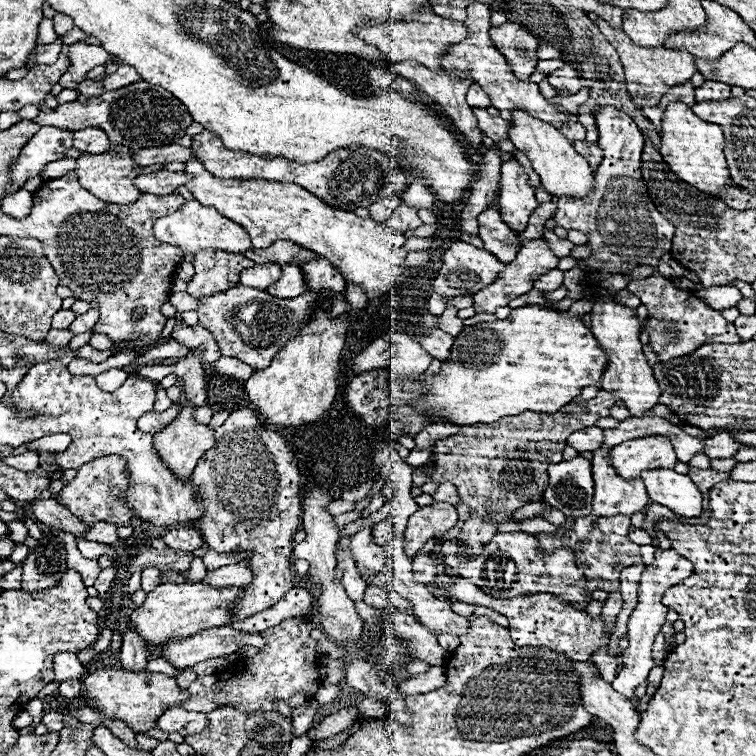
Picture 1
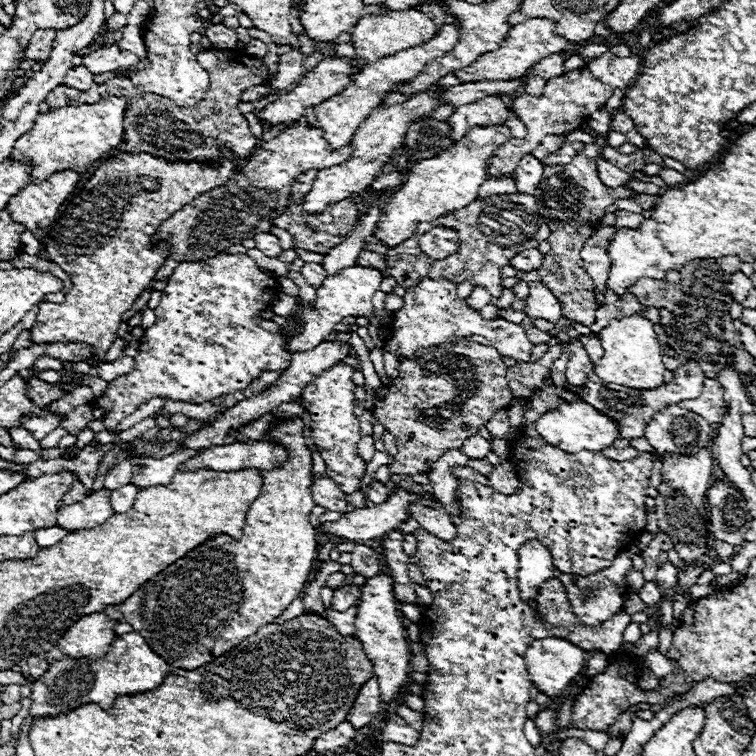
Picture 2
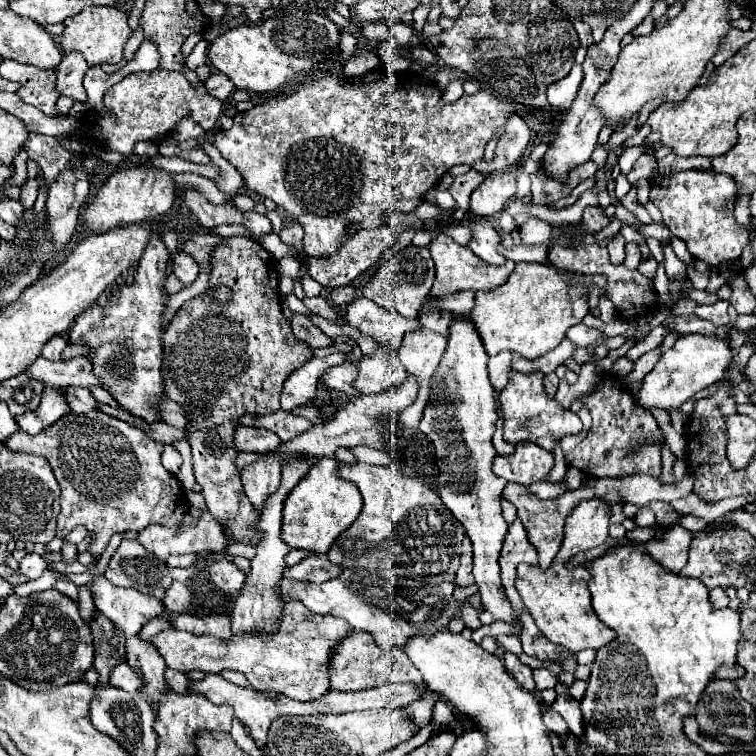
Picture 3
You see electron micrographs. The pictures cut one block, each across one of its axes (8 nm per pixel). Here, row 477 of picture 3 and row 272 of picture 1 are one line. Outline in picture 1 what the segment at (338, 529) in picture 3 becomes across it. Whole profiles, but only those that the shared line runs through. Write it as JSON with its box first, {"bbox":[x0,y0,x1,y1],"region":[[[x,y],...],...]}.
{"bbox":[304,256,346,292],"region":[[[322,256],[314,260],[314,264],[306,264],[304,278],[308,282],[310,290],[328,290],[328,292],[346,292],[346,278],[336,272],[336,268]]]}

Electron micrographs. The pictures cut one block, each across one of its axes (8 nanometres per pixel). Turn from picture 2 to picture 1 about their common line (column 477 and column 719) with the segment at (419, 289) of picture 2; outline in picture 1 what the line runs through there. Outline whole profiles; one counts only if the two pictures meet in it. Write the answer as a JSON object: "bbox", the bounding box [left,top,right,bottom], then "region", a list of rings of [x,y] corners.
{"bbox":[628,276,740,360],"region":[[[646,276],[642,280],[630,278],[628,292],[638,296],[642,304],[648,308],[648,322],[646,332],[650,340],[650,348],[658,354],[660,360],[670,360],[684,356],[688,352],[698,350],[702,344],[708,342],[722,342],[722,344],[736,344],[740,342],[740,336],[736,334],[736,328],[732,322],[724,320],[724,316],[718,310],[712,310],[706,302],[694,296],[690,300],[690,292],[678,290],[670,280],[662,276]]]}

